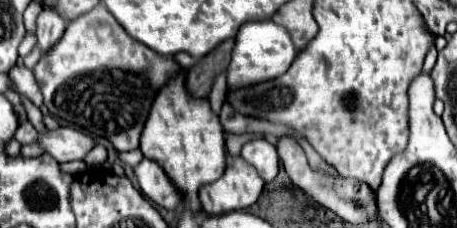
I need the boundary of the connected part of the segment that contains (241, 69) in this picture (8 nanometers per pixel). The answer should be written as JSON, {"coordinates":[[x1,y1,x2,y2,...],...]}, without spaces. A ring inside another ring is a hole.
{"coordinates":[[272,20,248,22,238,30,236,36,232,62,228,66,228,86,248,86,248,84,272,80,290,68,294,56,296,56,296,48,284,26,278,26]]}

